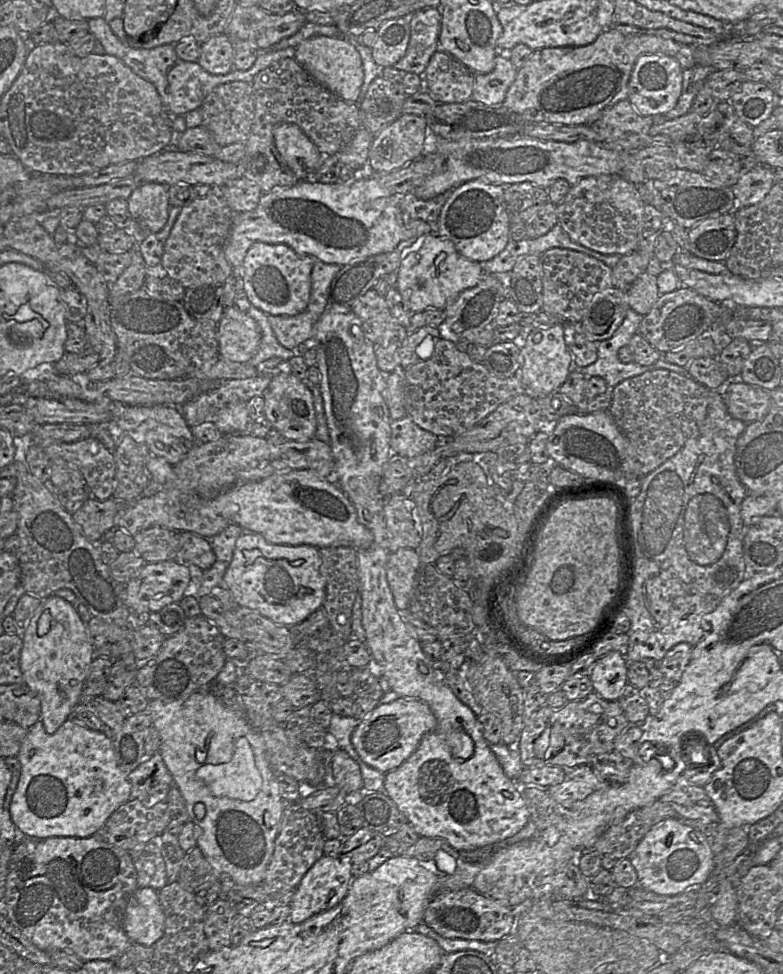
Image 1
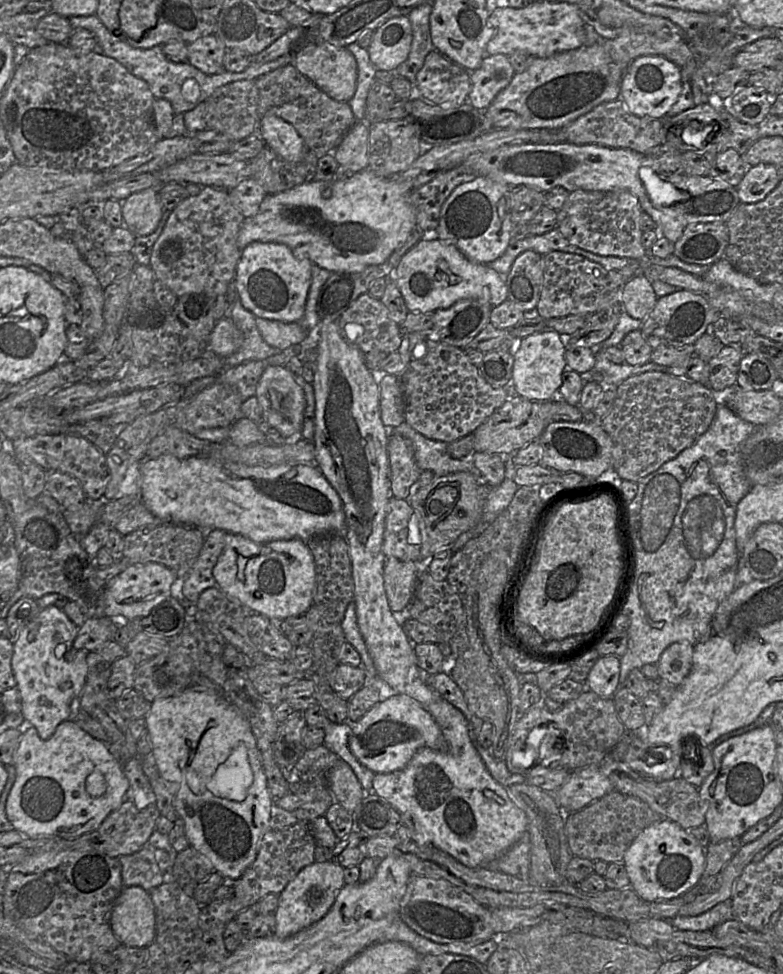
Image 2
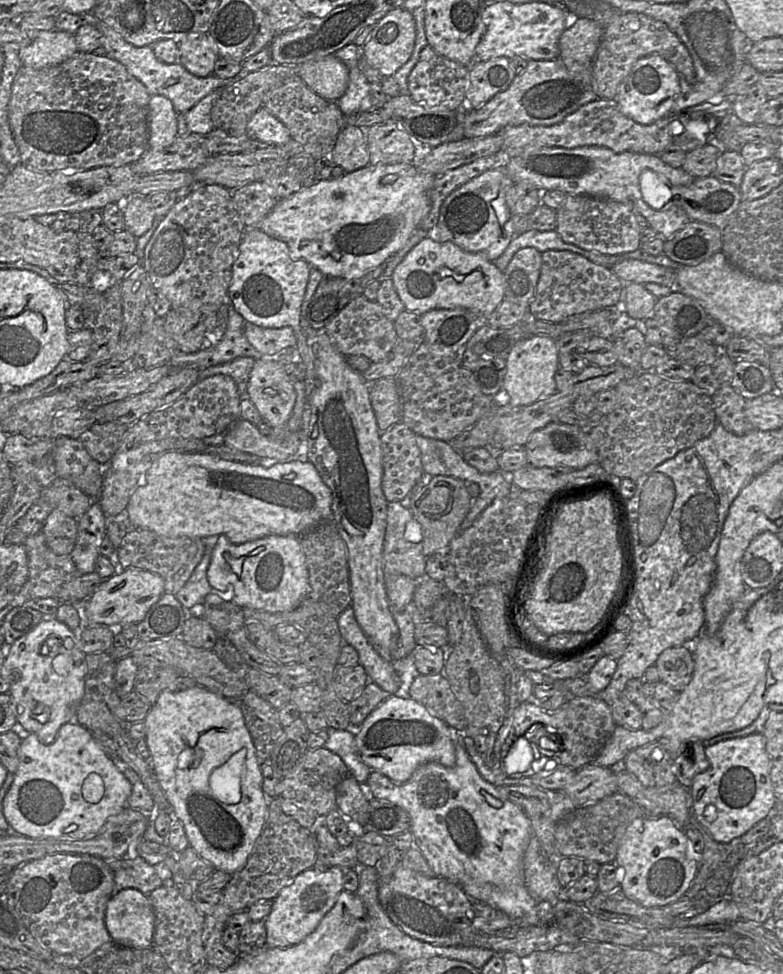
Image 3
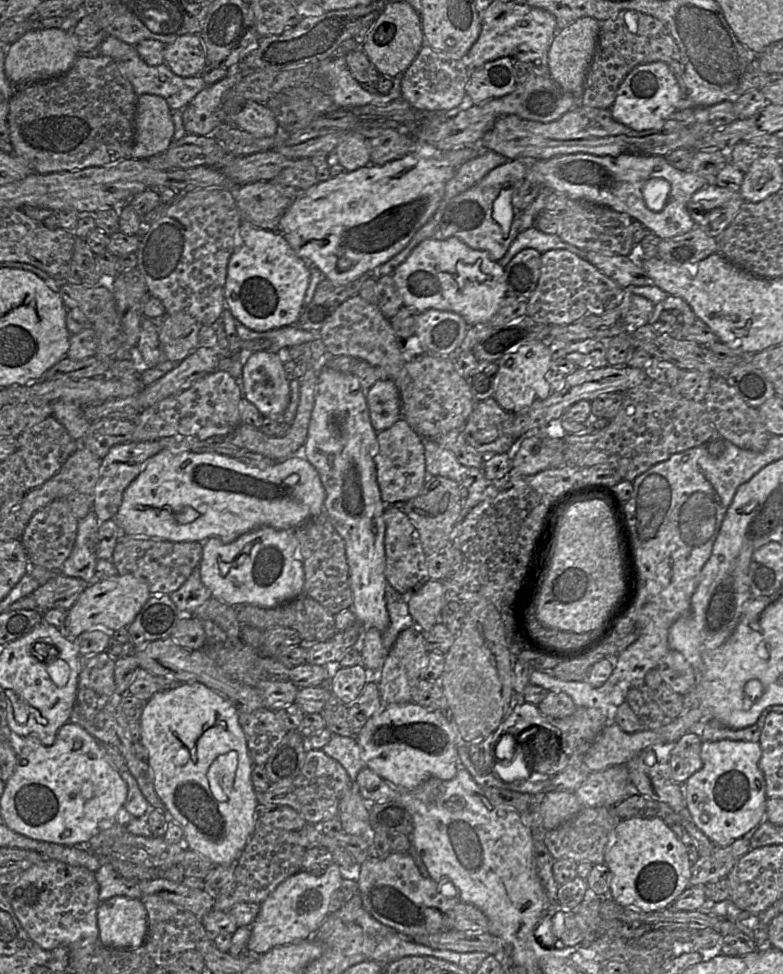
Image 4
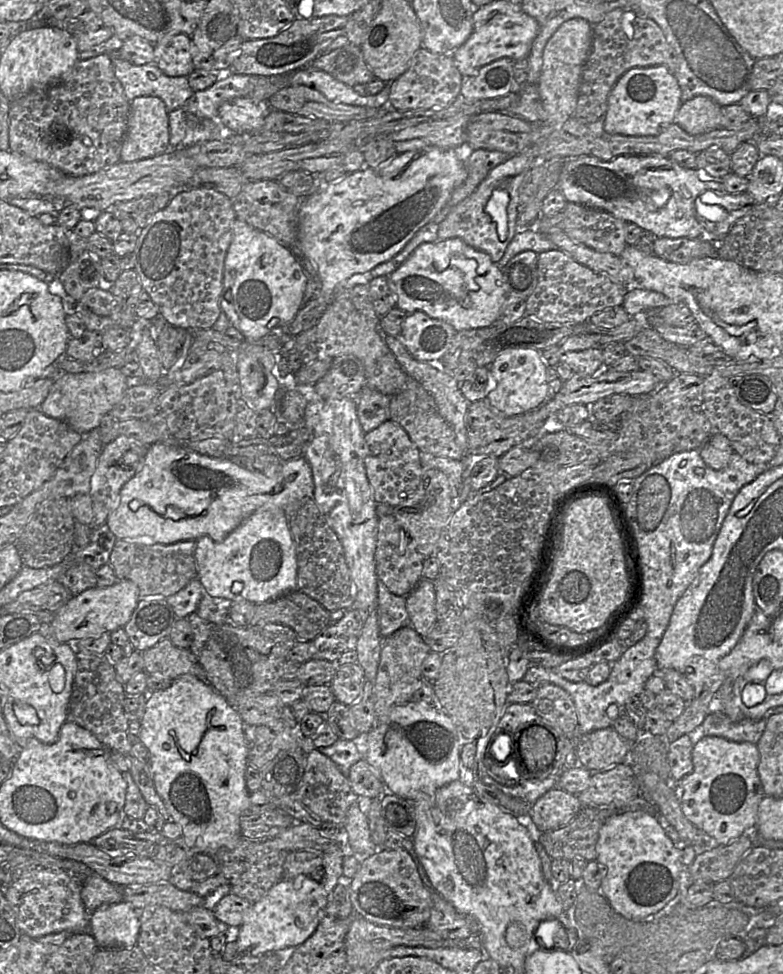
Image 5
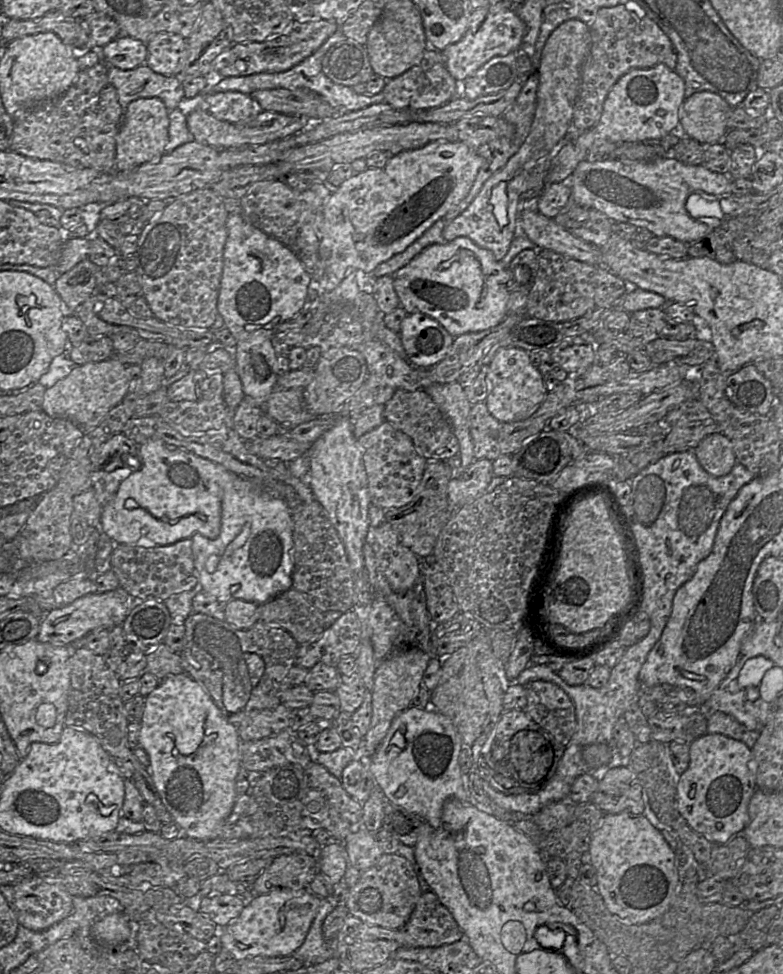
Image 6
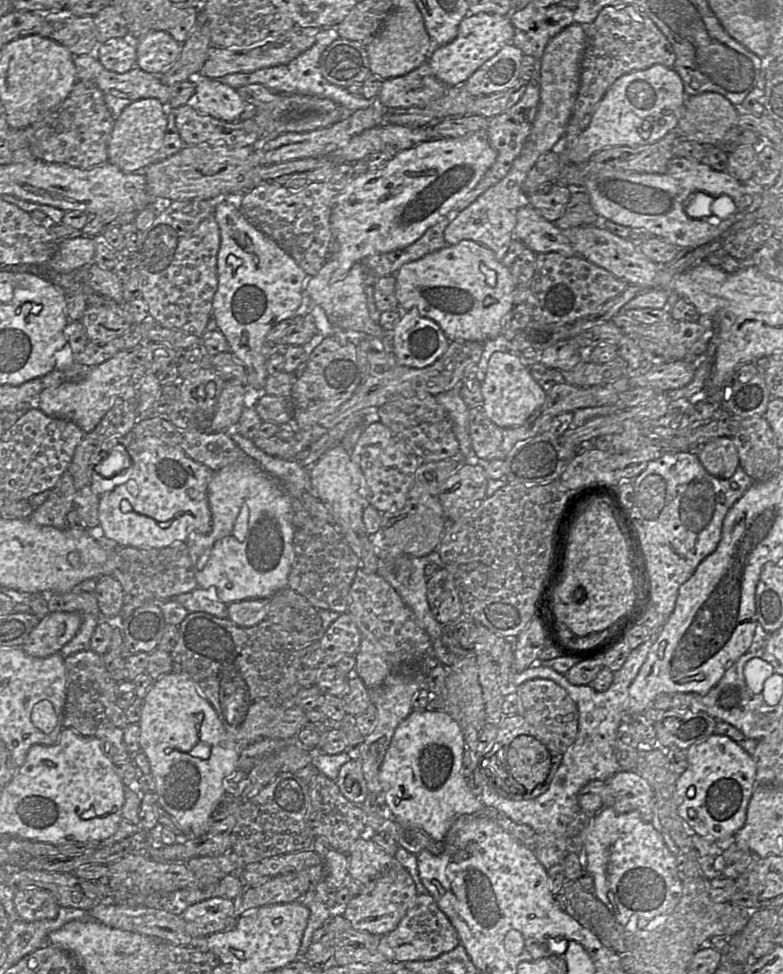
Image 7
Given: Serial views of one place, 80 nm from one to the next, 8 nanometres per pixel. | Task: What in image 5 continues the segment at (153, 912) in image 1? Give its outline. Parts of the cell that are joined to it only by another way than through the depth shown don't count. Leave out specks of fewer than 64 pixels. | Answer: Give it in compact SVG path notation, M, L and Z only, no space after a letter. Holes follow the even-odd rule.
M122 901L102 905L89 916L89 932L103 949L131 948L140 931L140 912Z

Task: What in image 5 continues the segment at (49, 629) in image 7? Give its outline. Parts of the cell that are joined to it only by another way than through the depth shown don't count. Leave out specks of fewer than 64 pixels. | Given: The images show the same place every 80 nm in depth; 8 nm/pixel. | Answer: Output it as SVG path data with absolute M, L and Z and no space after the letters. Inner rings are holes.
M118 580L107 587L96 586L86 589L73 596L55 612L55 617L49 624L50 633L57 641L71 645L87 636L123 628L131 618L139 600L139 589L135 583L129 580Z

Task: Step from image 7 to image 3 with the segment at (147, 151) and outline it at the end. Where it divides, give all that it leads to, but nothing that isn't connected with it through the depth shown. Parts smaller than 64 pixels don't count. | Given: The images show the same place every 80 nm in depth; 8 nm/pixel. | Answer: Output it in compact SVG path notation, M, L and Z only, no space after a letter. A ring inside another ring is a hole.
M162 95L150 97L148 104L149 150L160 151L174 143L177 138L177 114L168 98Z

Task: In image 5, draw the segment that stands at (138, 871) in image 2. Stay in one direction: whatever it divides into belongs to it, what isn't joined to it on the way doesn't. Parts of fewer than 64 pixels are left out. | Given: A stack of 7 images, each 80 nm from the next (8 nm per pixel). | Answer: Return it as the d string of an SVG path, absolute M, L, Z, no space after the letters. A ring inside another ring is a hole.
M96 873L85 877L82 883L81 899L90 916L102 905L123 901L122 886L113 884Z

